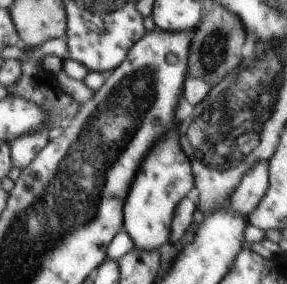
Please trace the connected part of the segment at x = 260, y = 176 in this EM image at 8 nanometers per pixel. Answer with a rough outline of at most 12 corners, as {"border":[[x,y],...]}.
{"border":[[257,162],[228,204],[243,218],[259,206],[269,186],[268,165]]}

